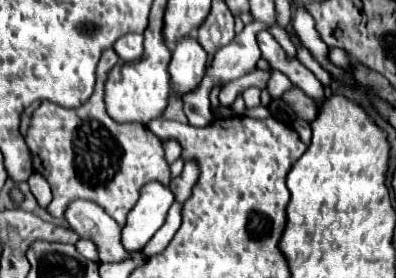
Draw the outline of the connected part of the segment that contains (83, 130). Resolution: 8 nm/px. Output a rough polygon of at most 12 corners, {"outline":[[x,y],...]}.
{"outline":[[101,54],[85,106],[41,102],[25,142],[47,212],[81,198],[123,226],[145,182],[171,180],[161,140],[117,124]]}

